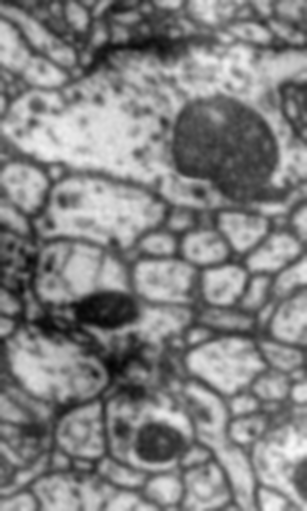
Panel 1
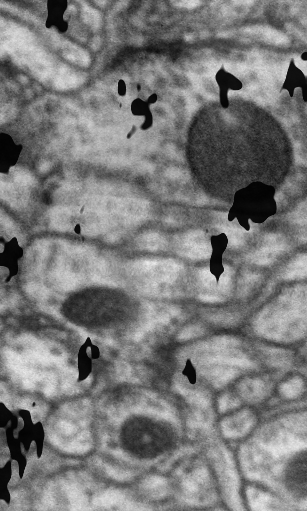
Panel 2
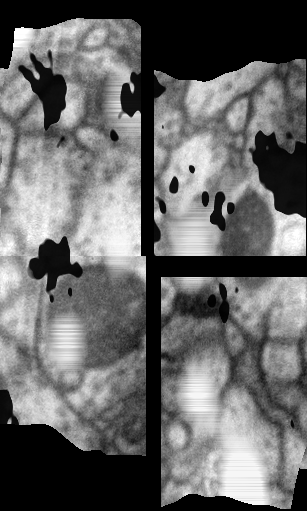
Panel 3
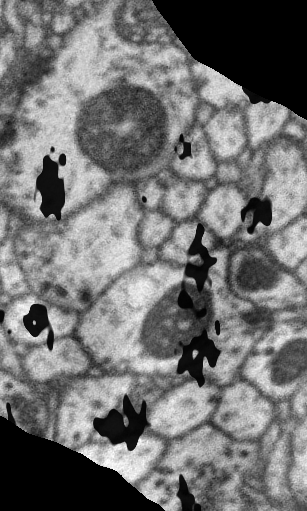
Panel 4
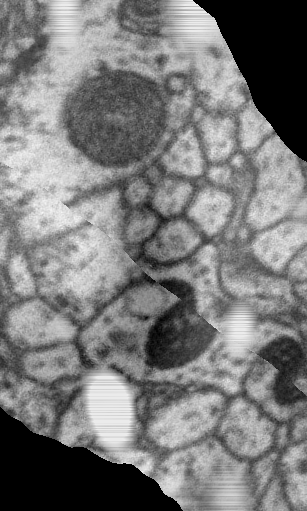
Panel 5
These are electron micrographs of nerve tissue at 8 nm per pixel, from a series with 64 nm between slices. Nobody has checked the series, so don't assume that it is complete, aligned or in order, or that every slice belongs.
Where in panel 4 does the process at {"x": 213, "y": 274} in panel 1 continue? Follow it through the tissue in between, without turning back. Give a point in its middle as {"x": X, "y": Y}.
{"x": 224, "y": 210}

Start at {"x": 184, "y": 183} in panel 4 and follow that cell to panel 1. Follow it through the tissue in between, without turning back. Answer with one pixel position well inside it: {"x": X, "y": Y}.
{"x": 203, "y": 247}

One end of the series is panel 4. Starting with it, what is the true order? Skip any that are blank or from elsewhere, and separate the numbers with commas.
4, 5, 3, 2, 1

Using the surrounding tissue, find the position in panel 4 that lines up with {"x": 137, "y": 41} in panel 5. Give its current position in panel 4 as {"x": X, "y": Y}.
{"x": 137, "y": 51}

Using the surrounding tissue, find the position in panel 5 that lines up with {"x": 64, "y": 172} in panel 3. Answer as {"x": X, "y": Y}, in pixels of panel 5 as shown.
{"x": 64, "y": 272}

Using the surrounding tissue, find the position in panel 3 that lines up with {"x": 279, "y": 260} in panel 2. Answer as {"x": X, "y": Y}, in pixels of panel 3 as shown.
{"x": 303, "y": 422}

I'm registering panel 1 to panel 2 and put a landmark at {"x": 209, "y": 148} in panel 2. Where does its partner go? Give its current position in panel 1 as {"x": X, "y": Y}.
{"x": 194, "y": 145}

